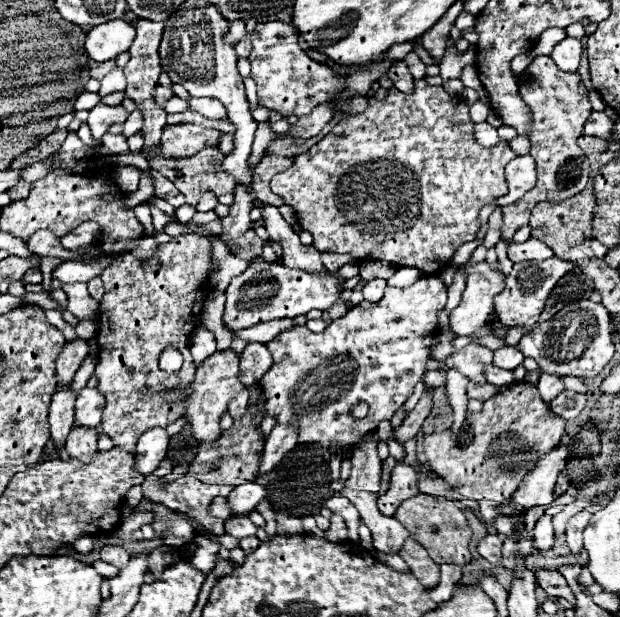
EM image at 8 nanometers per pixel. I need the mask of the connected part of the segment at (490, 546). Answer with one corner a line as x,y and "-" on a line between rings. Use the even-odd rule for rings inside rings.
486,534
480,542
478,542
478,554
484,556
490,564
500,566
500,548
502,548
502,538
500,536
492,536

